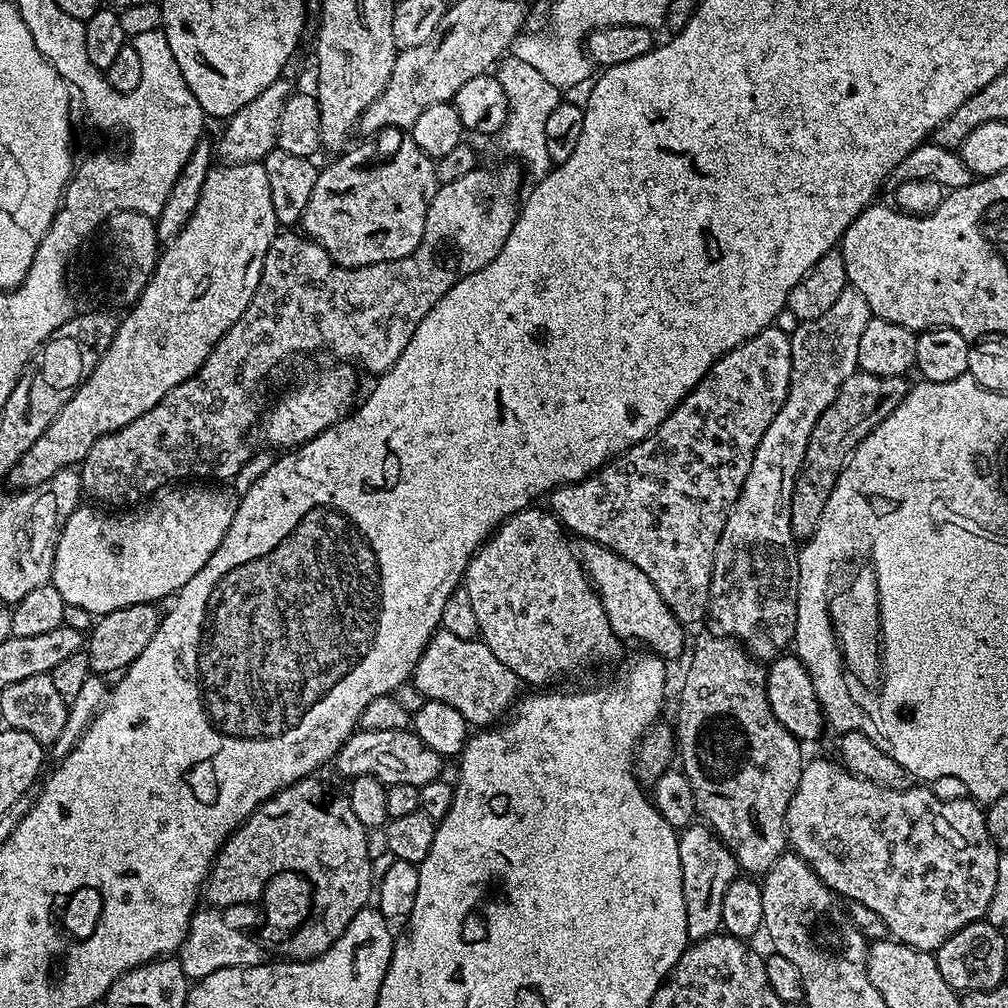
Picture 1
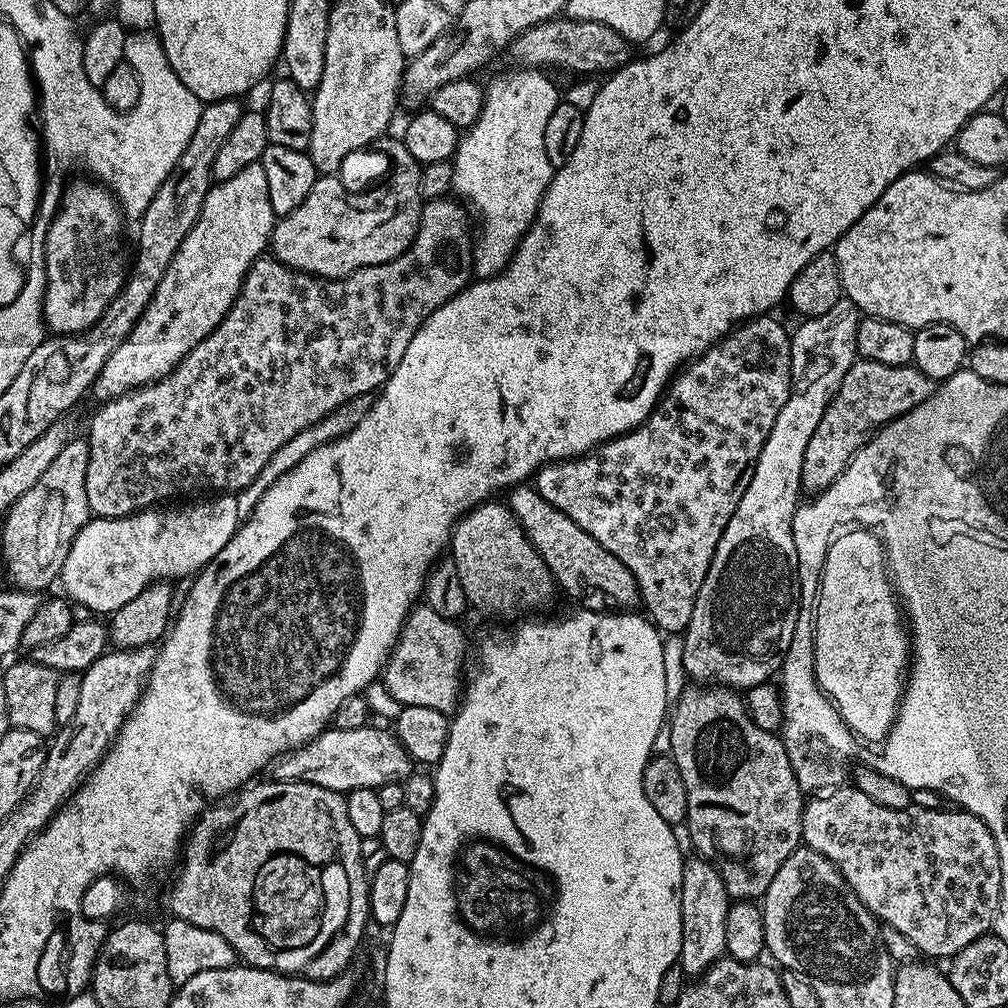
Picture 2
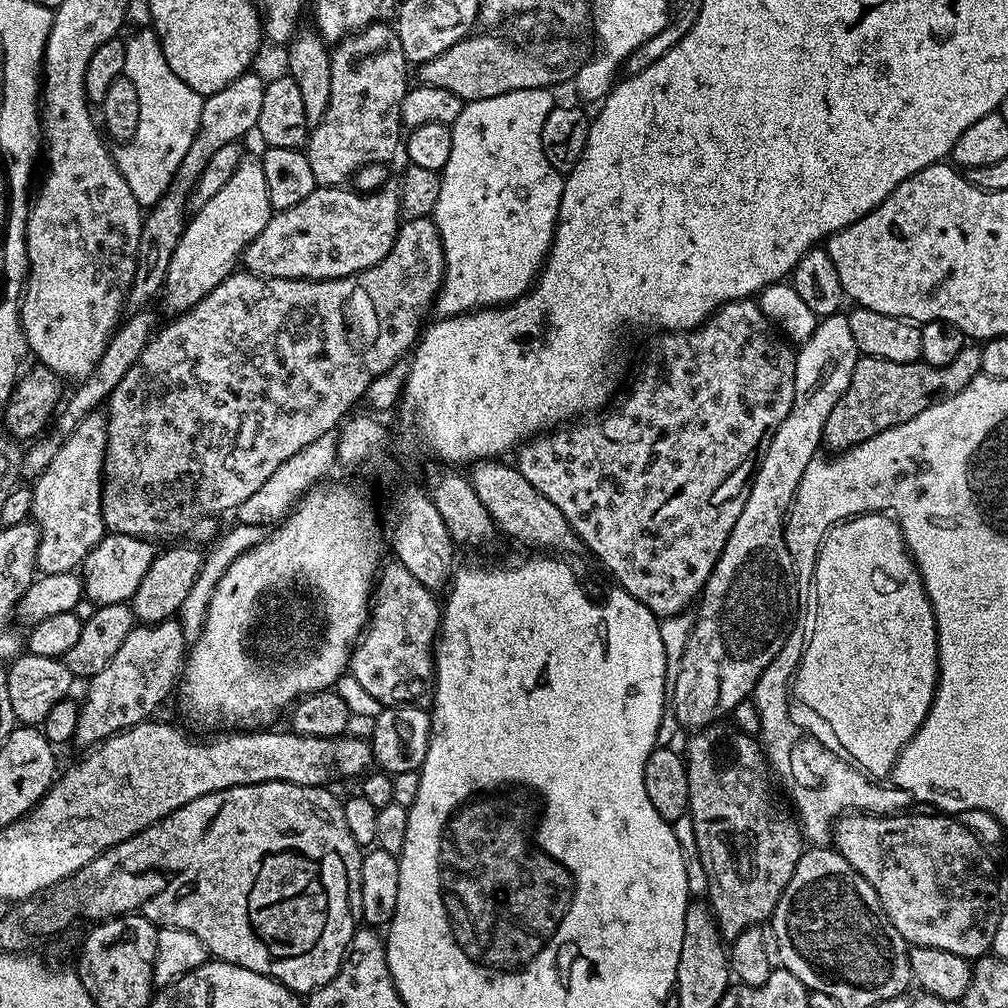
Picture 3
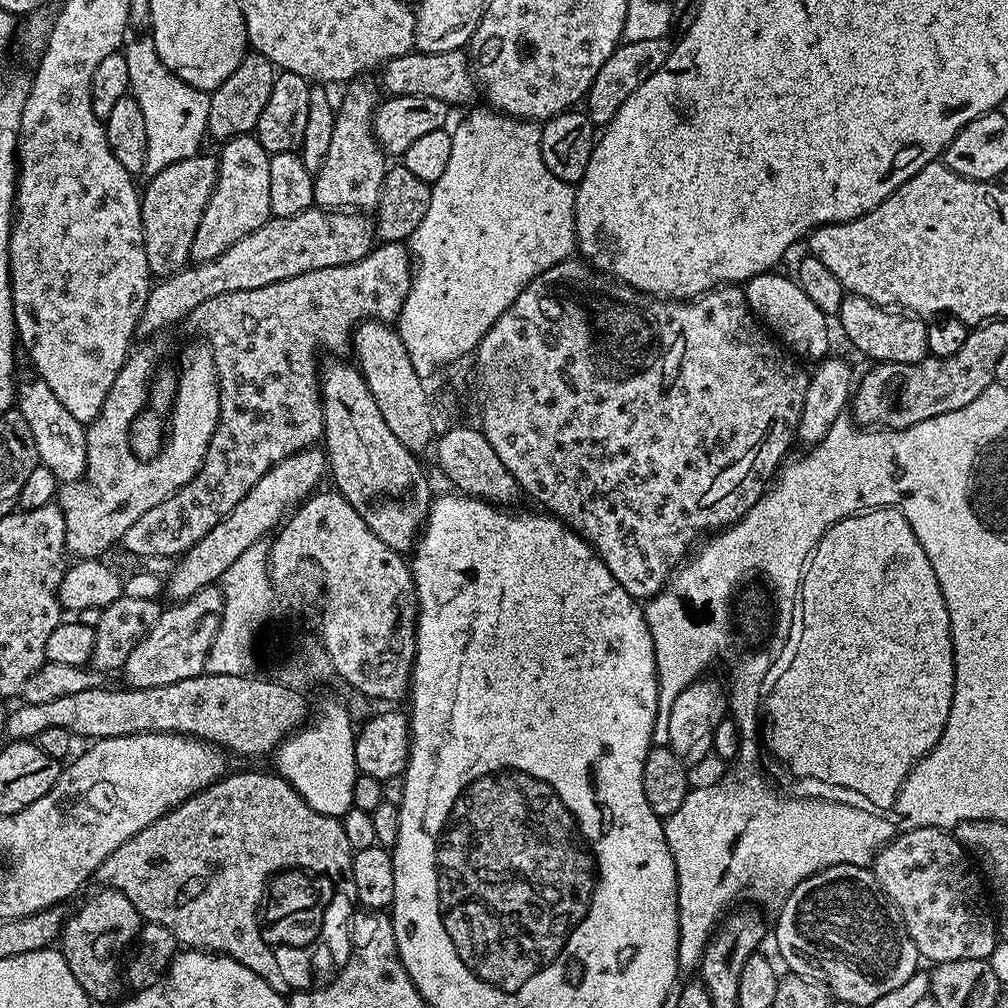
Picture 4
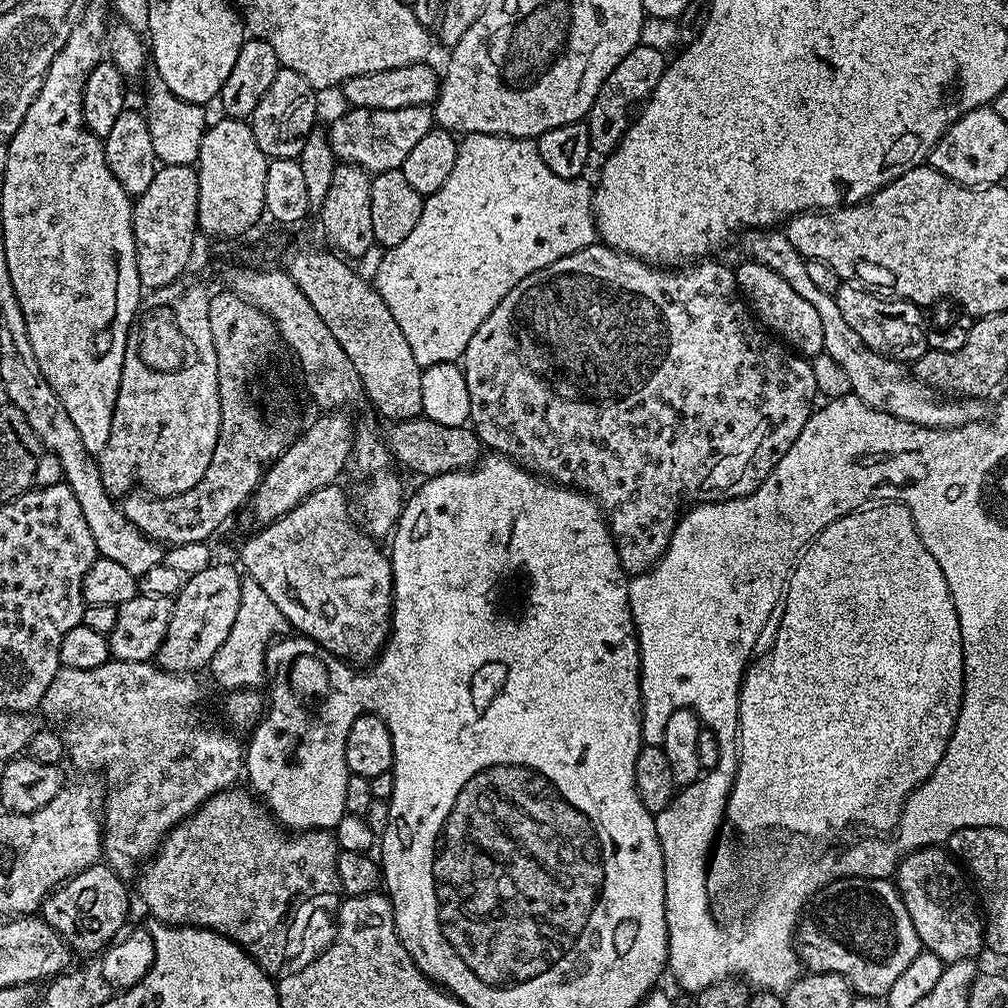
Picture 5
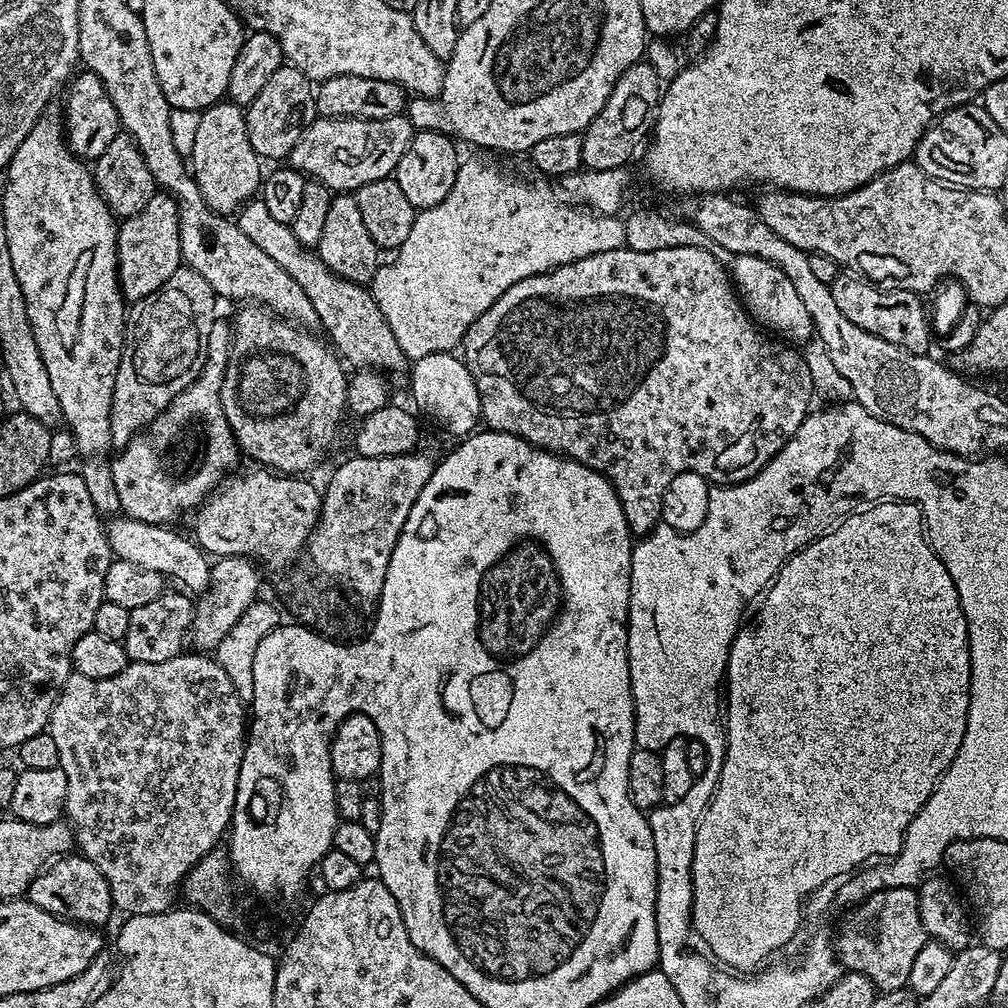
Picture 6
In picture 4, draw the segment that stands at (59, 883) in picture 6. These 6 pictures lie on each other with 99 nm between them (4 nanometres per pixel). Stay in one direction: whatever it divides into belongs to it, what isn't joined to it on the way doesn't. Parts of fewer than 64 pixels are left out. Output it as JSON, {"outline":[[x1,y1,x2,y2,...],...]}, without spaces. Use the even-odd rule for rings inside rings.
{"outline":[[104,886,99,889,73,916,65,919,58,947,66,958,66,966,78,978,78,986,94,1002,108,1000,116,992,116,959,124,947,139,937,142,918,138,910,118,890]]}

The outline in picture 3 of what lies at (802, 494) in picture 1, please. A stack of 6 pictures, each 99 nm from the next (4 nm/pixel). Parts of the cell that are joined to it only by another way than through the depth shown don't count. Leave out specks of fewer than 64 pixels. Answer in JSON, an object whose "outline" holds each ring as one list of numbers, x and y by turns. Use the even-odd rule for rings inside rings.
{"outline":[[966,346,962,354,954,358,954,362,946,362,946,366,941,368,923,362,903,364,886,362,886,358,860,356,854,366,854,374,850,374,850,386,846,386,846,394,838,398,834,410,830,410,830,418,826,418,823,447,833,448,836,451,833,453,843,454,849,448,882,434,882,430,910,422,910,418,922,414,922,410,958,394,975,376,981,375,980,351,979,347]]}

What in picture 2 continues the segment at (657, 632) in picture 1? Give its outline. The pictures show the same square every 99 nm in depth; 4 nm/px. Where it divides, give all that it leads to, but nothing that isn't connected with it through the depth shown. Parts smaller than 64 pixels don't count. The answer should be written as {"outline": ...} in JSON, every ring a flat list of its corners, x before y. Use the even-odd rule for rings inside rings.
{"outline":[[517,486,511,489,507,496,508,507,518,518,525,538,532,543,534,550,538,550,542,562,546,562,546,566,552,571,553,580,563,591,565,588,570,595,577,596,587,611,601,613,609,610,632,610,641,603,638,582,634,574,630,574,630,570,626,570,626,566,622,566,622,562,618,562,618,558,614,558,614,554,610,554,606,546,594,542,594,538,590,538,590,534,586,534,586,530,582,530,578,522,570,522,570,518,562,514,562,510,550,506,550,502,546,502,546,498,542,498,542,494,538,494,535,487]]}

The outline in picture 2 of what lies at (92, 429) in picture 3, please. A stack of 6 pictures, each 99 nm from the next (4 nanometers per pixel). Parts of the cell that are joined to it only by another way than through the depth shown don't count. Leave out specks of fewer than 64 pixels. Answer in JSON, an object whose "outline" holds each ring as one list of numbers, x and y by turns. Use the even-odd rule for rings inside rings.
{"outline":[[77,438,71,440,66,446,66,450,62,450,62,454,58,454,58,458,54,458,54,463,46,470,46,474,42,474,42,478,38,478,38,482,34,482,34,486,30,486,30,490,26,490,26,494,22,494,22,498,18,498,18,502,14,502,14,506,8,509,5,520,5,532,2,535,4,541,4,564,8,567,8,576,13,585,17,588,25,588,27,592,40,592,54,585,60,579,60,571,66,562,66,556,70,554,70,546,74,542,74,538,82,530,82,526,88,523,90,513,88,510,88,499,86,498,86,466,88,465,88,442,87,439]]}

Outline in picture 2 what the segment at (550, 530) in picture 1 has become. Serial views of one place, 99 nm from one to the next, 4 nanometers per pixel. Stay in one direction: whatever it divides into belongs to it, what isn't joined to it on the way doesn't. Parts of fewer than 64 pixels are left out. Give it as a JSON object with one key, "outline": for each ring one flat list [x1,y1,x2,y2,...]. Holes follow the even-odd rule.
{"outline":[[485,502,465,512,452,530,450,558,456,564,458,582,466,590,469,605,480,612,504,616,523,608,540,608,558,592,552,571,525,538,518,518,507,503,492,503,496,502]]}

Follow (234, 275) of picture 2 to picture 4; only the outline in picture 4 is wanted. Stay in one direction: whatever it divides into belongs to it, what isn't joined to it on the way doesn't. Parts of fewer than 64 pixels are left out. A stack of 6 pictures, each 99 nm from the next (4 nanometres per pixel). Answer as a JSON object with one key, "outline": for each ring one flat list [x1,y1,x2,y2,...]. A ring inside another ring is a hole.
{"outline":[[252,134,223,141,221,148,224,149,218,152,220,169,216,185,194,234,192,260,196,262,218,258,218,254,234,246,234,242,246,238,246,234,261,228,272,216,269,152]]}

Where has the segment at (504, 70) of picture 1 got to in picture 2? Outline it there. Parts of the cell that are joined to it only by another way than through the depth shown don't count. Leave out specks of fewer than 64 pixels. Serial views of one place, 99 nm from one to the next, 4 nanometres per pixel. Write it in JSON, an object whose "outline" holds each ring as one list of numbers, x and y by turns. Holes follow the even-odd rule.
{"outline":[[516,66,513,67,513,69,513,72,504,72,501,76,494,77,489,84,486,84,484,88,482,114,478,114,478,118,475,122,467,128,463,135,461,135,460,142,456,146,456,154,450,161,452,166,452,192,455,193,473,213,476,211,477,214,480,215,480,232,478,228,478,235,475,237,472,245,472,272,480,278,496,276,508,267,508,263,512,261,512,256,516,253,516,247,520,245,520,240,526,235,528,227,534,222,536,211,542,202,542,198,546,194,546,190,550,186,552,173,554,171,550,158,546,158,546,142,544,141,544,135,546,134,546,121,549,120,550,114,554,114,556,107,561,104,562,96,560,96,559,90,556,89,555,82,548,77,551,75,527,66]]}

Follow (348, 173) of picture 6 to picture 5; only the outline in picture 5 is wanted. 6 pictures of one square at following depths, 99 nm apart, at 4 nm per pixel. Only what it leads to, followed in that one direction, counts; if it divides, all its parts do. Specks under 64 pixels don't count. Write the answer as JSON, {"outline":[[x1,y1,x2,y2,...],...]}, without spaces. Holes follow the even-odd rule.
{"outline":[[427,104,422,106,402,106,402,110,370,110,369,108,347,109,345,116,340,116,333,122,332,128,327,129,329,144,332,147,333,154,343,163,356,164,369,174,403,169,406,162,406,154,414,150,414,146,425,134,434,126,434,112]]}

